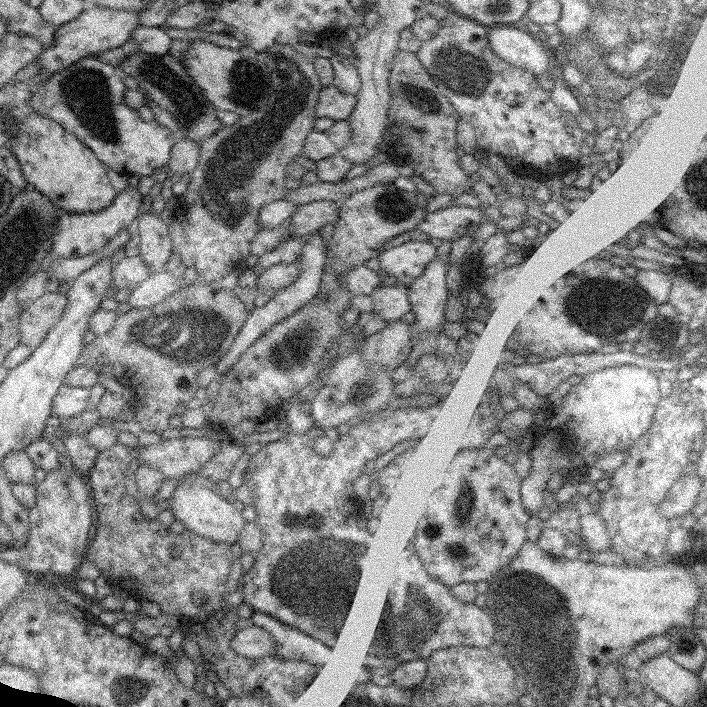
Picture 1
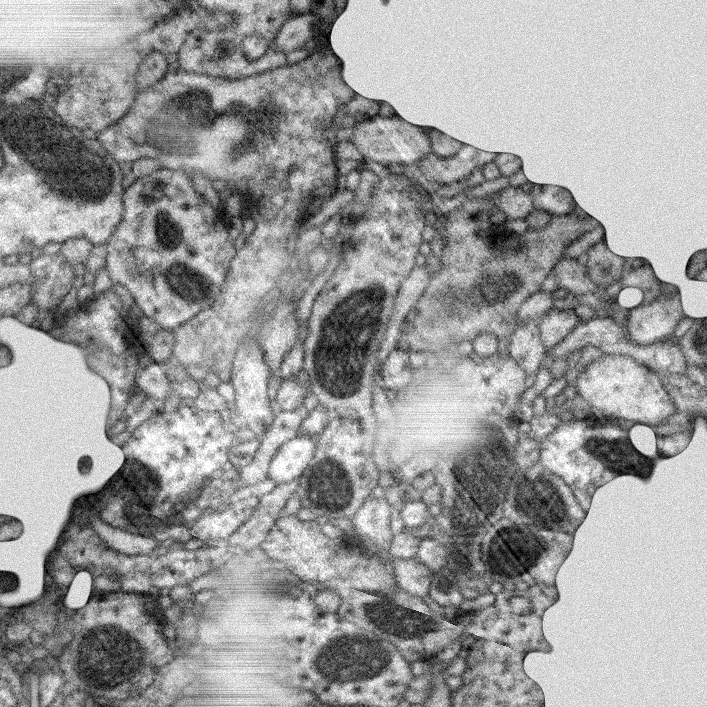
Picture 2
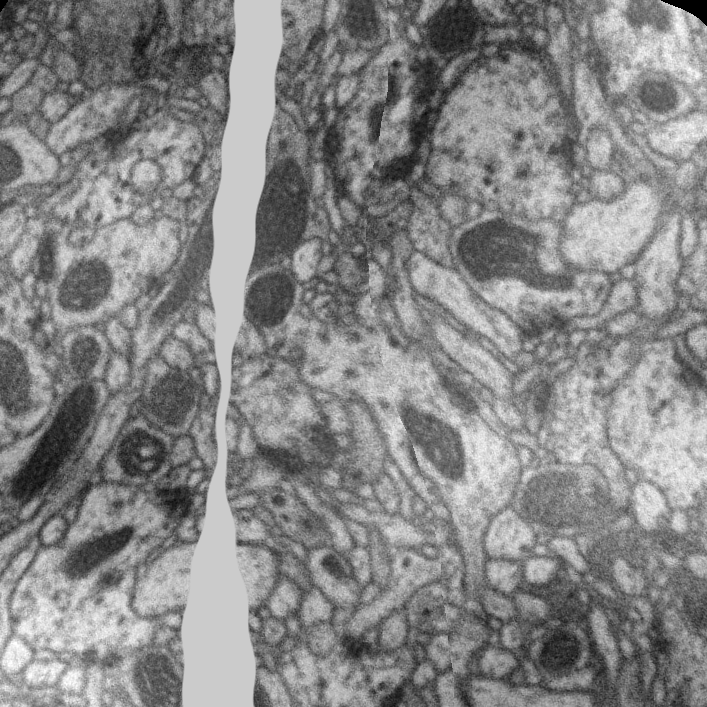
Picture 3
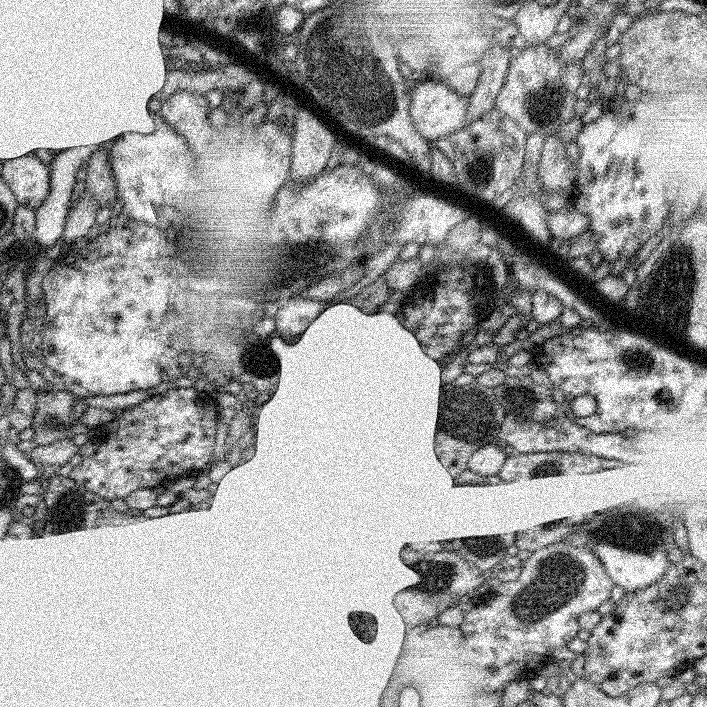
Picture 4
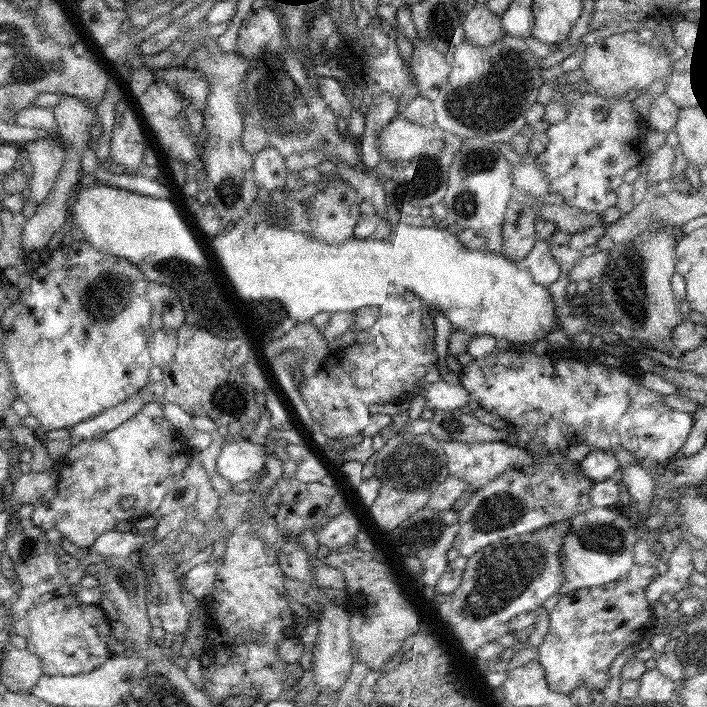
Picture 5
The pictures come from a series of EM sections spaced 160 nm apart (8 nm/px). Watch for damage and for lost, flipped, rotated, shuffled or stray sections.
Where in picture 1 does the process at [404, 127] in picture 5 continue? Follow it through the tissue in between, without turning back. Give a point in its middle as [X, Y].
[202, 510]

